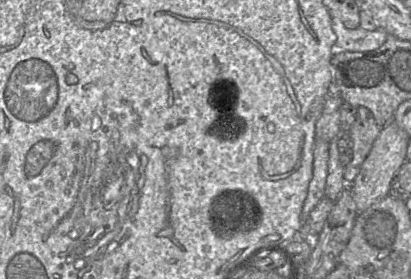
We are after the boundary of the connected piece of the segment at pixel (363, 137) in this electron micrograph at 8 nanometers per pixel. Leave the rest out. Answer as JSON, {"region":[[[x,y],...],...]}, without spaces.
{"region":[[[357,107],[355,121],[348,131],[353,143],[353,158],[344,168],[346,185],[353,183],[382,128],[377,124],[369,109]]]}

